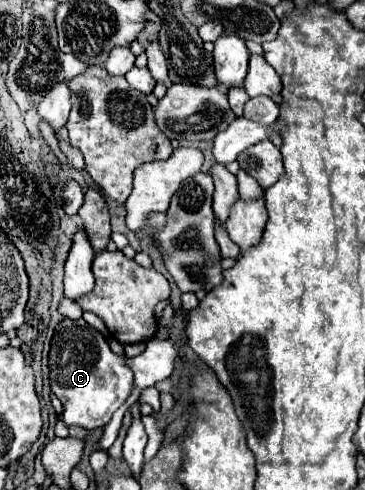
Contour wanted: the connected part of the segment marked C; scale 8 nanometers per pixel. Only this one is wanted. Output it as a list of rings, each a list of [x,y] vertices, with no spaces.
[[[63,319],[55,327],[55,335],[49,351],[49,381],[53,395],[63,403],[63,421],[71,427],[83,427],[87,431],[105,427],[111,415],[125,403],[131,391],[133,373],[125,363],[125,357],[117,357],[105,337],[89,327],[83,319]]]

